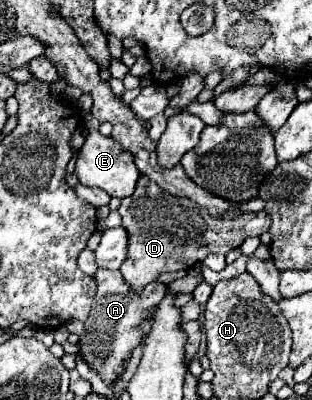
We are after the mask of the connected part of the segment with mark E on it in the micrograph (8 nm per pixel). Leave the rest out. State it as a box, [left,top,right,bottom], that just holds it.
[75,113,139,197]

